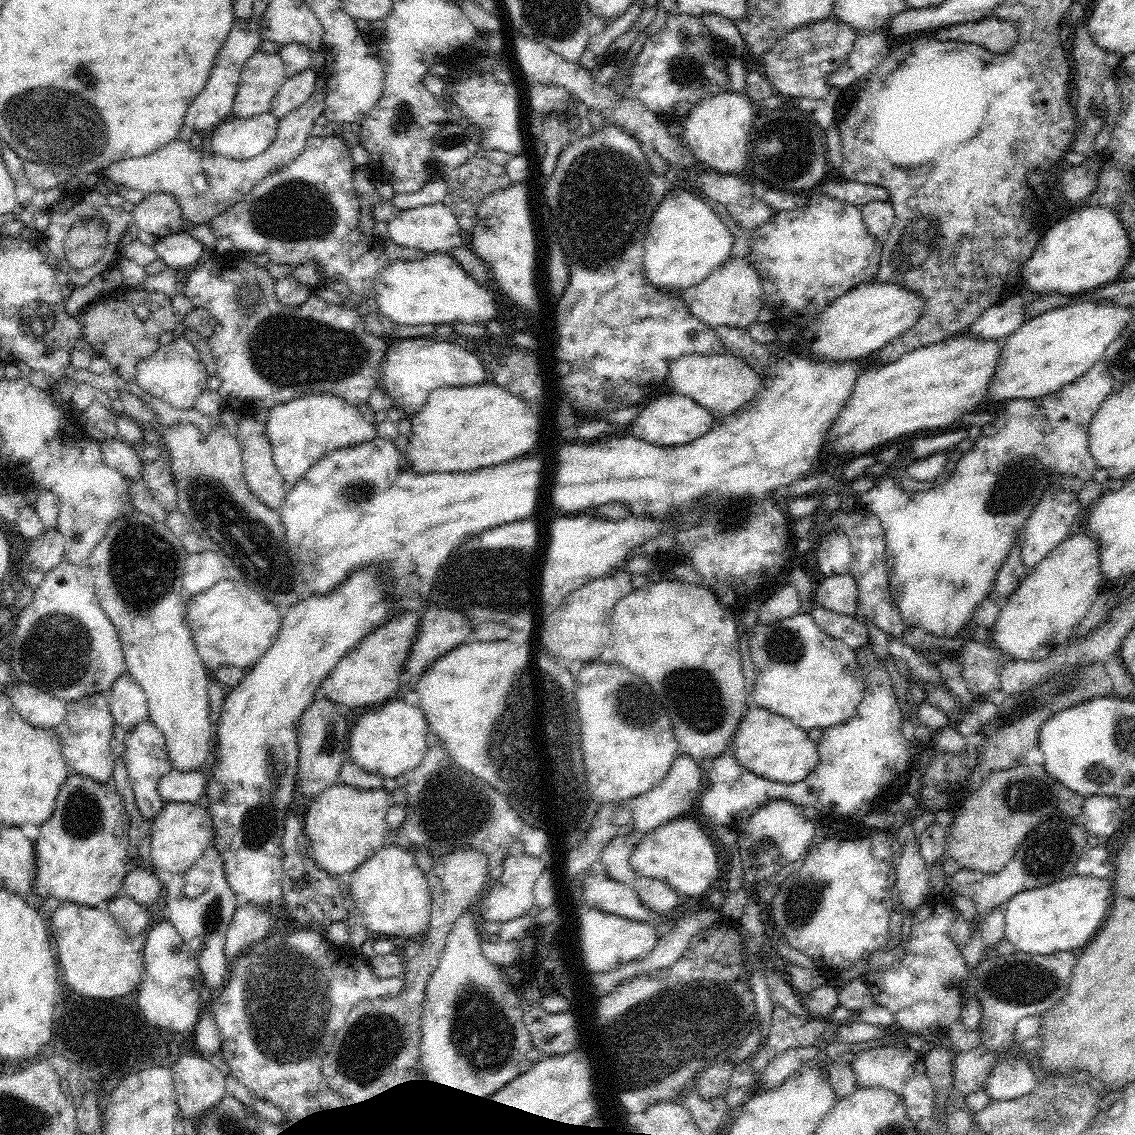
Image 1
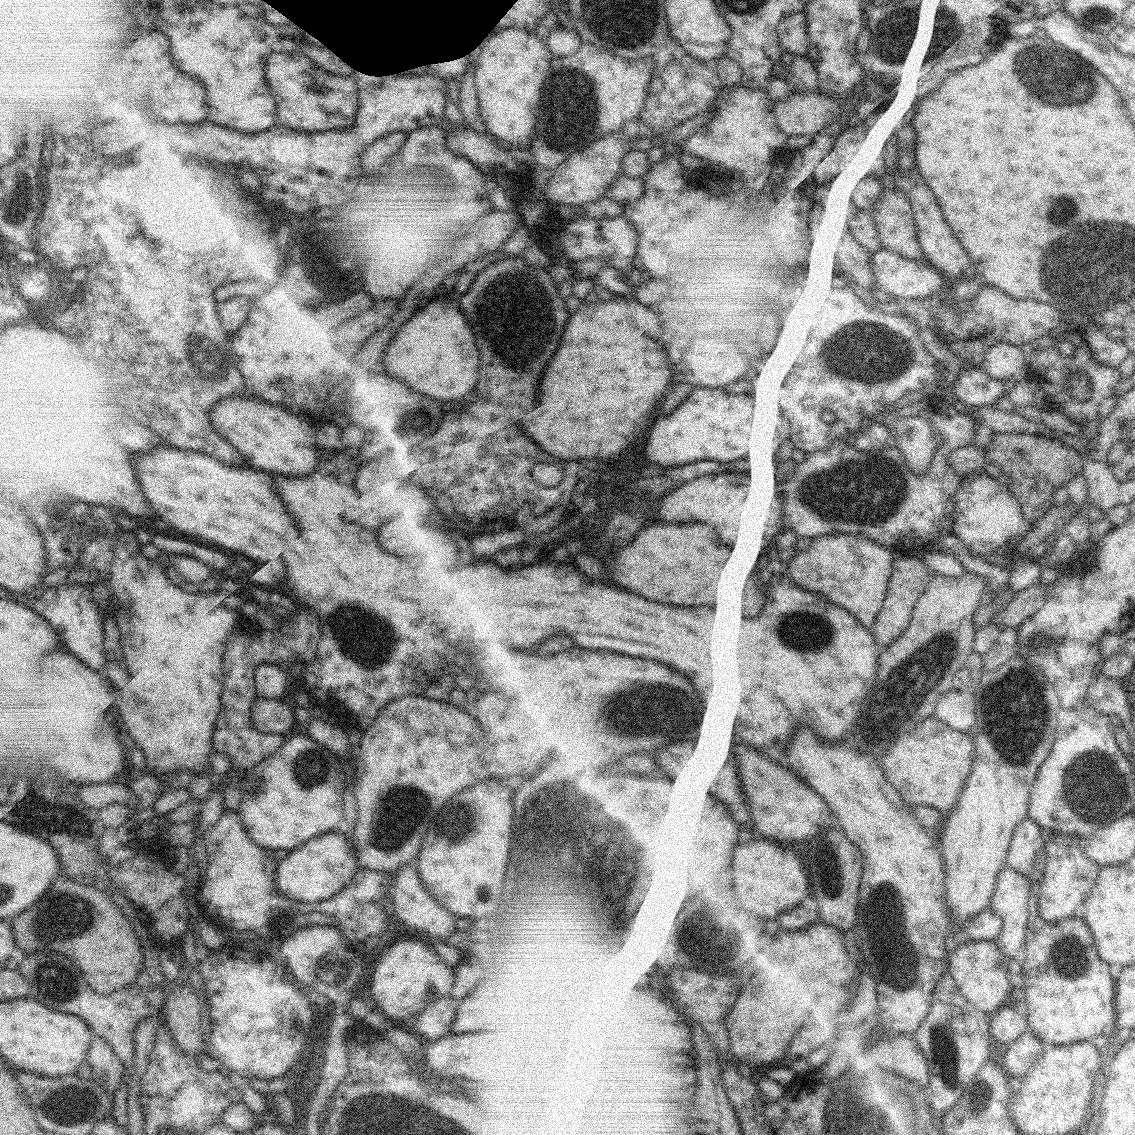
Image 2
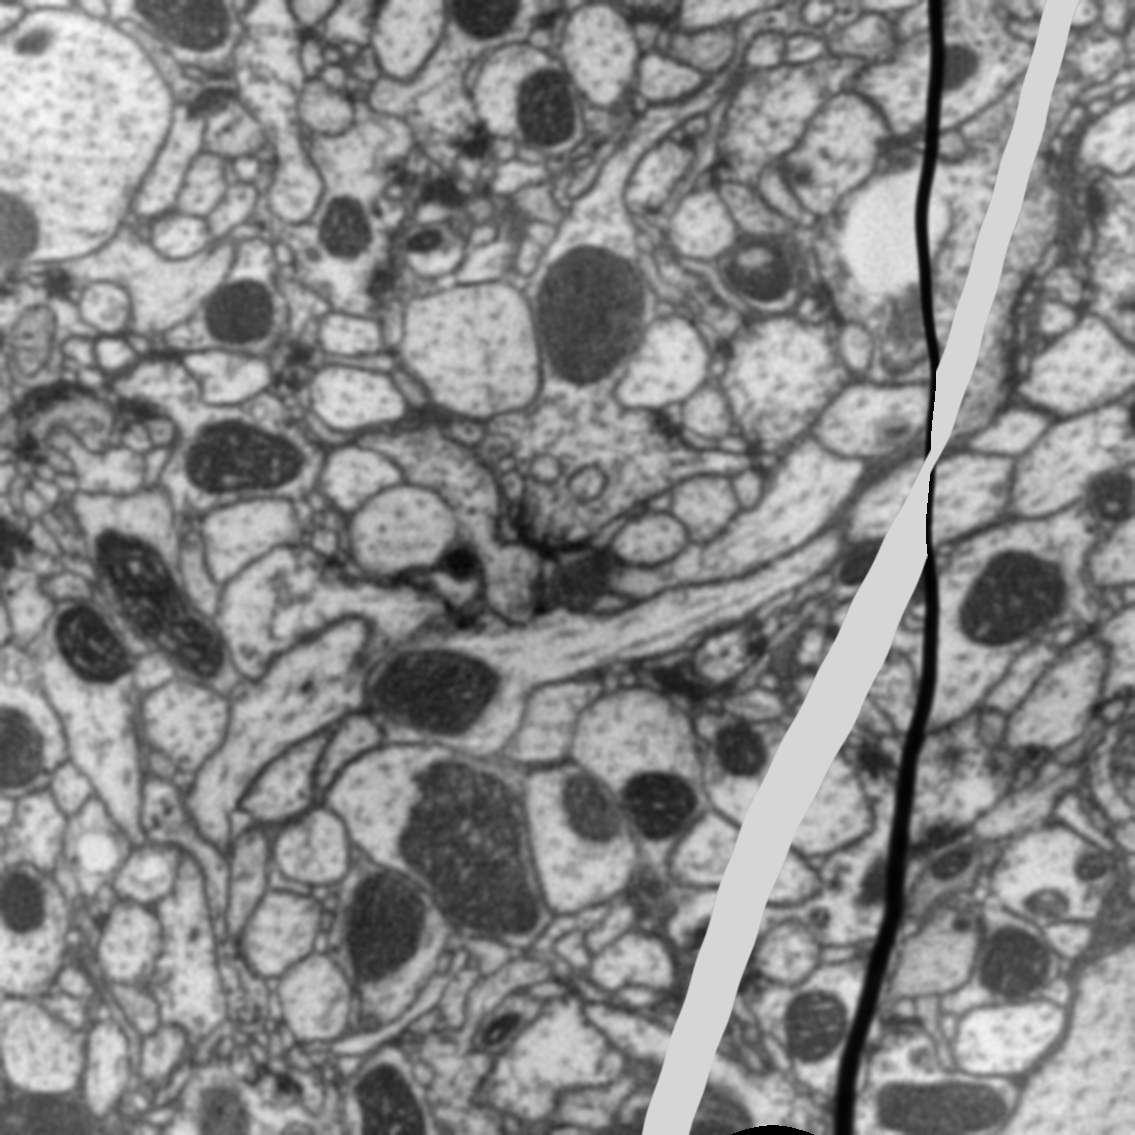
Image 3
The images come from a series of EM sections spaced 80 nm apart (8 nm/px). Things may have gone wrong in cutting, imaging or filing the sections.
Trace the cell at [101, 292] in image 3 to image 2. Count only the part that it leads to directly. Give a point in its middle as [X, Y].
[1000, 362]

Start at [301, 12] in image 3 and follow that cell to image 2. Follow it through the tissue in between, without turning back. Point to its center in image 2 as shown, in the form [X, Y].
[792, 31]

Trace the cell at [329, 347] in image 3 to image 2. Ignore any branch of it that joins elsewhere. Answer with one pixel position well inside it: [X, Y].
[711, 361]

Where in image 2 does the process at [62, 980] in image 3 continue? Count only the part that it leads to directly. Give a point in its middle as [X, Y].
[1006, 1025]

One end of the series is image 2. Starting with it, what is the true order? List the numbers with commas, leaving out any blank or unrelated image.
2, 1, 3

